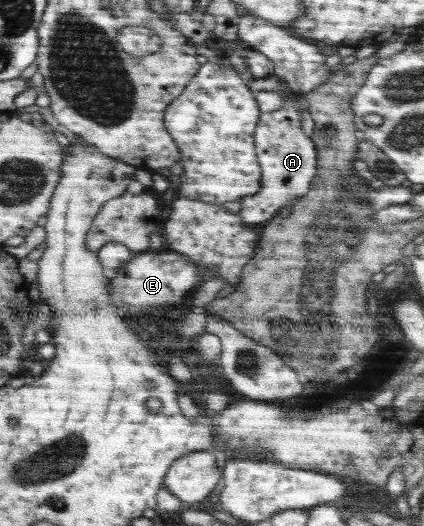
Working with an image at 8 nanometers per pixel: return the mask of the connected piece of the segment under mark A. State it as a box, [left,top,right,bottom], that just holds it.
[240,92,317,228]

